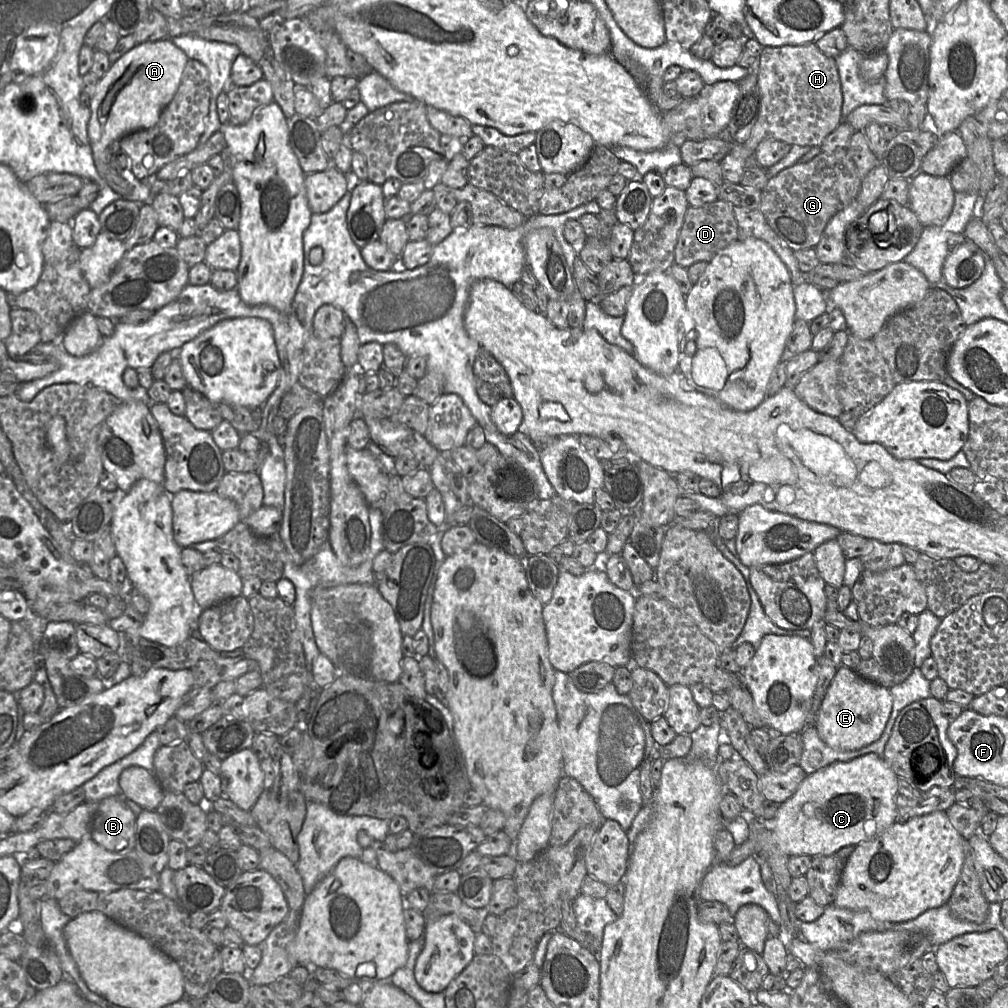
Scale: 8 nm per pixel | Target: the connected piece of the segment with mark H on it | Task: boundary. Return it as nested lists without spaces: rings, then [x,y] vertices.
[[[814,43],[801,45],[765,46],[758,58],[758,86],[761,93],[759,117],[750,137],[736,145],[720,162],[724,181],[738,184],[746,170],[746,160],[754,157],[760,142],[766,139],[783,141],[789,145],[818,146],[843,121],[843,95],[835,60],[822,53]]]

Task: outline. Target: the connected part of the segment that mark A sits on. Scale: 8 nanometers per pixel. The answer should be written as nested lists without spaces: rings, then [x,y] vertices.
[[[168,38],[137,44],[115,63],[98,81],[91,97],[88,138],[99,176],[122,198],[138,201],[134,187],[107,161],[107,148],[115,140],[154,127],[163,109],[174,97],[189,58]]]

